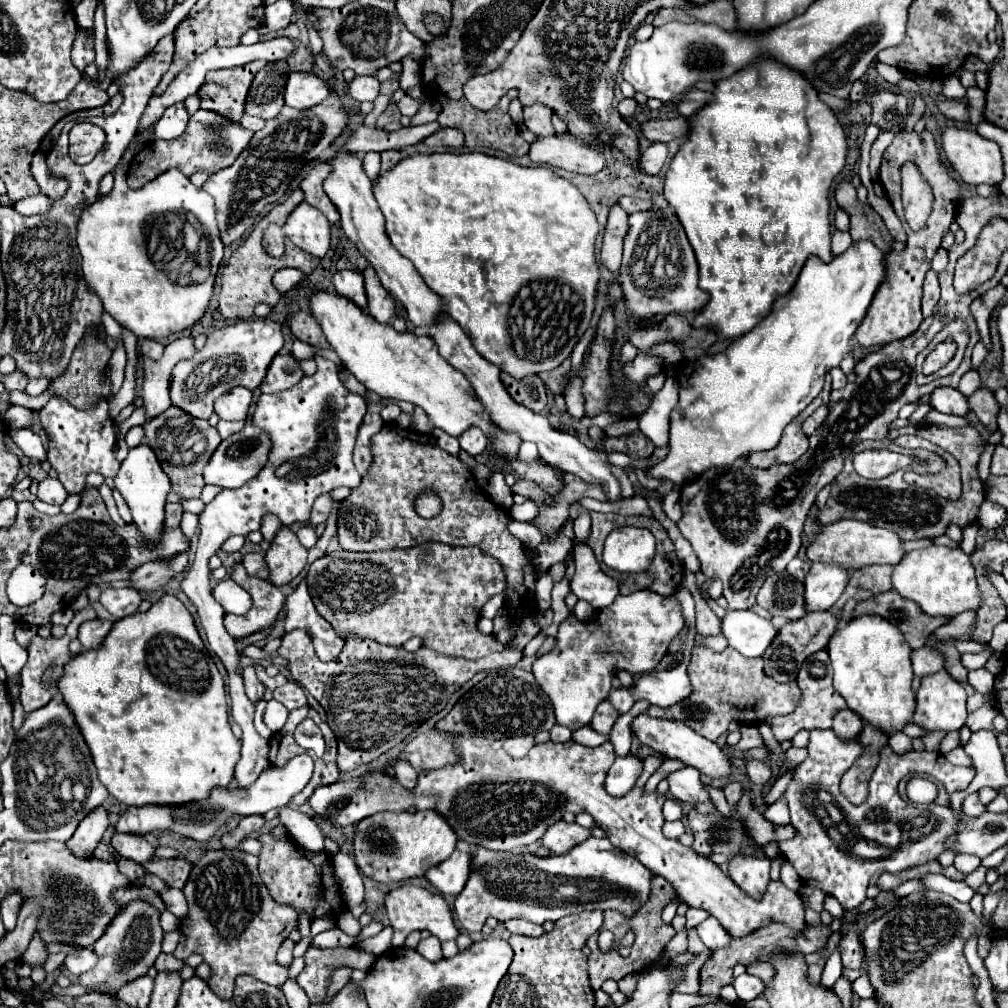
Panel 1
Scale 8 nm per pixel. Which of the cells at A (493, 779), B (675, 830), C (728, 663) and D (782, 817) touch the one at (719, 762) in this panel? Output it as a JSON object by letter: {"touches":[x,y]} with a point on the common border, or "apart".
{"A":{"touches":[658,755]},"B":"apart","C":{"touches":[681,722]},"D":"apart"}

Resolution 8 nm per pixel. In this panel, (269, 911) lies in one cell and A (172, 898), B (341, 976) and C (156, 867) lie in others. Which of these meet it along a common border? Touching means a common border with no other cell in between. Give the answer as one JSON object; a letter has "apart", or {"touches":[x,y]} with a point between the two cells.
{"A":{"touches":[186,901]},"B":"apart","C":{"touches":[188,877]}}

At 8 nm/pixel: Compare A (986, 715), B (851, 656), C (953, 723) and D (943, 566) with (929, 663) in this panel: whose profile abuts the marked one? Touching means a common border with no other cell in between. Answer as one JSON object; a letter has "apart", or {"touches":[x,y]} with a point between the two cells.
{"A":"apart","B":{"touches":[910,662]},"C":{"touches":[932,672]},"D":"apart"}

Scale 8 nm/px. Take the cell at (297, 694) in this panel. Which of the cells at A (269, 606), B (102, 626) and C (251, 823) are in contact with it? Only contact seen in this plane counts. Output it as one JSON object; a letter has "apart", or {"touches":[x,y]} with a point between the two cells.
{"A":"apart","B":"apart","C":"apart"}

